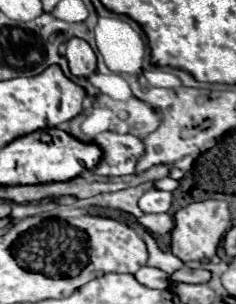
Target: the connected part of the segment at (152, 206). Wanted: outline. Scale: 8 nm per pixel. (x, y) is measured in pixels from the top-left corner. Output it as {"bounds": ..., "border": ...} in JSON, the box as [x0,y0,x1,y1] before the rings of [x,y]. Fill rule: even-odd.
{"bounds":[138,188,172,214],"border":[[[150,188],[140,200],[138,206],[142,212],[146,214],[156,214],[156,212],[168,212],[170,210],[170,200],[172,194],[170,192],[160,192],[156,188]]]}

